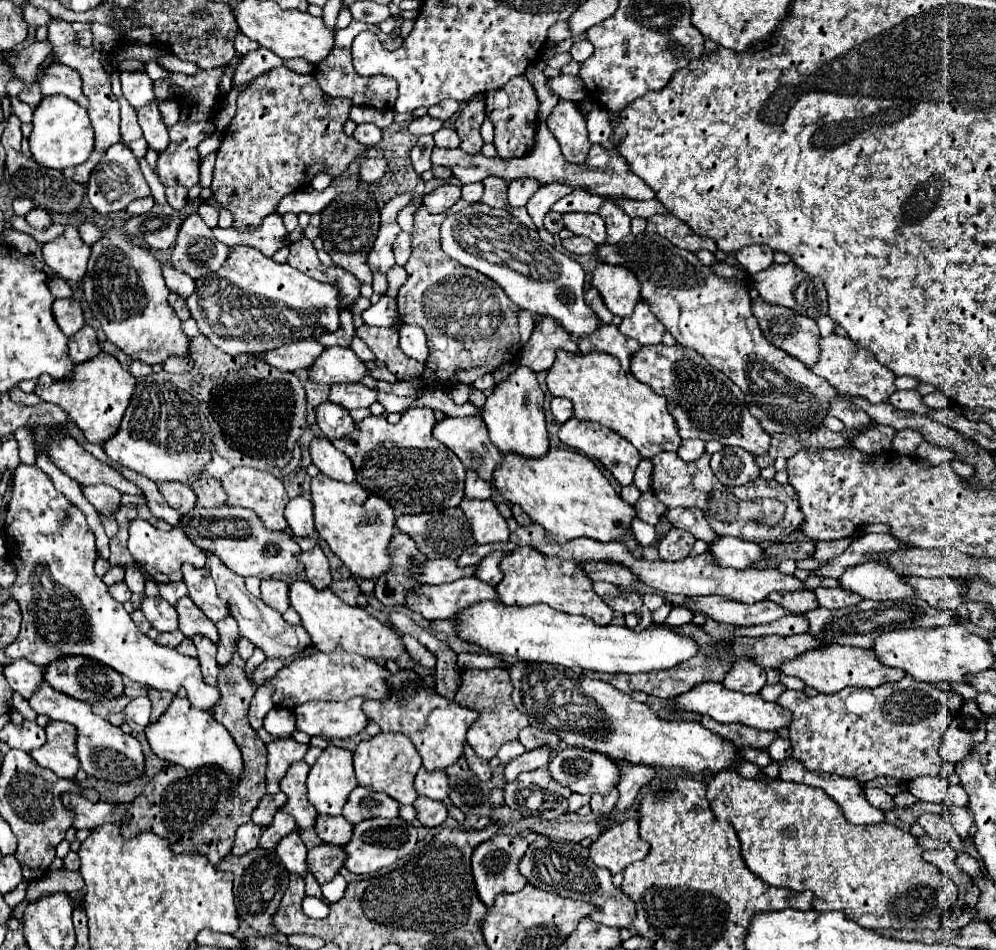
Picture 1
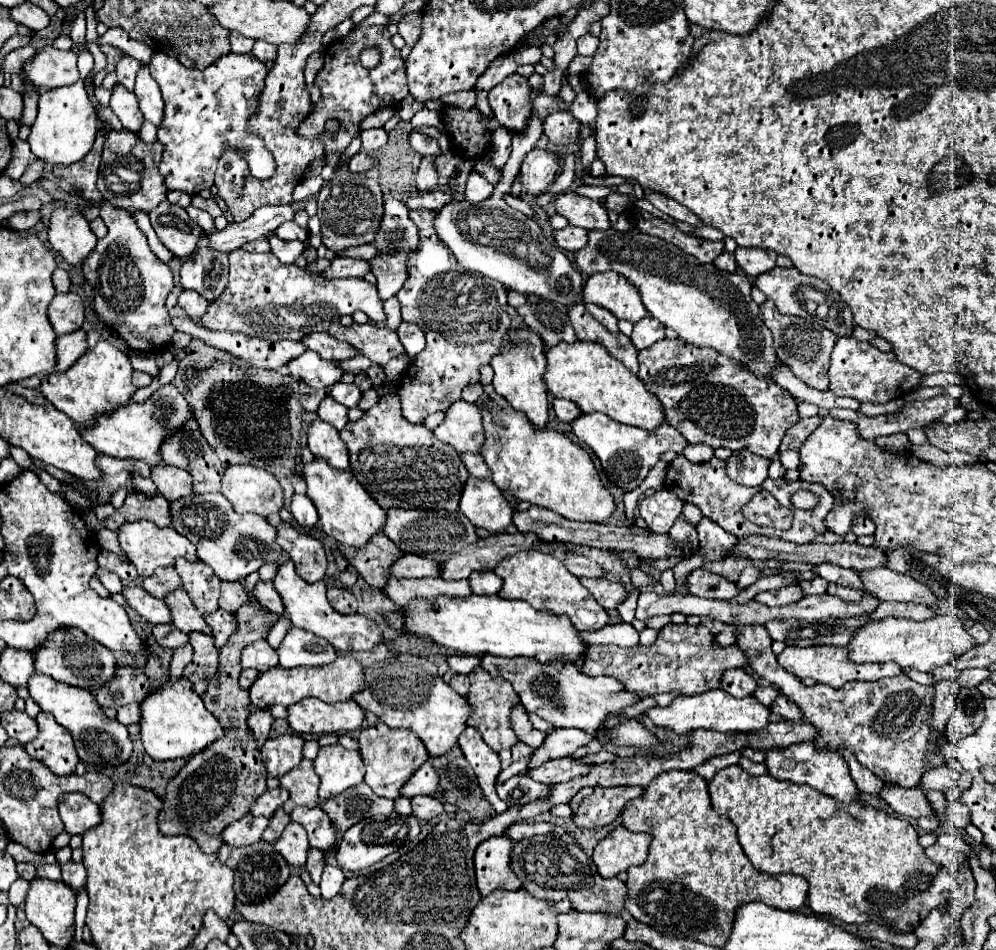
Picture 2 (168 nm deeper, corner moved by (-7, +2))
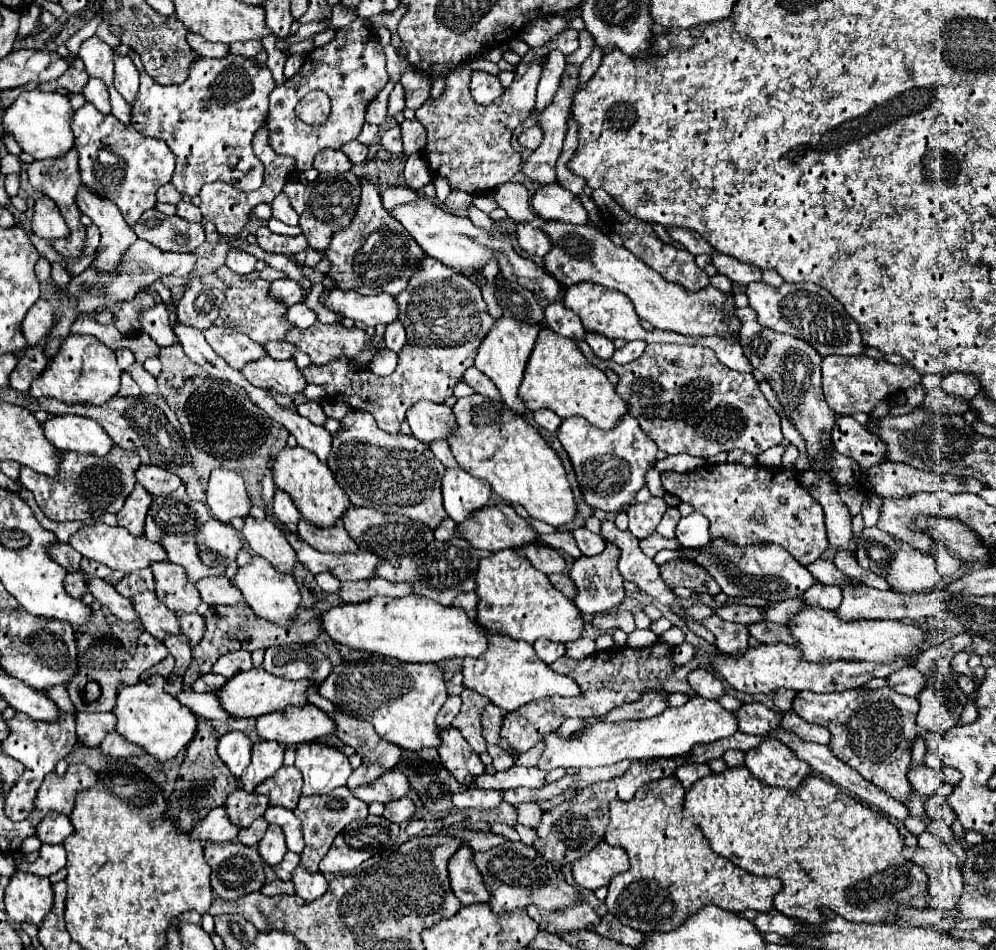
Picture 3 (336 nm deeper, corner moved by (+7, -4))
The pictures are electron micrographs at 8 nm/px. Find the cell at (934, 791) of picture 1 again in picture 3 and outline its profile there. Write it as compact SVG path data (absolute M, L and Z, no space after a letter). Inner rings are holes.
M922 766L920 770L910 772L908 780L910 780L914 790L918 790L922 794L934 794L940 788L940 784L944 782L944 772L938 772L938 770L932 770L928 766Z

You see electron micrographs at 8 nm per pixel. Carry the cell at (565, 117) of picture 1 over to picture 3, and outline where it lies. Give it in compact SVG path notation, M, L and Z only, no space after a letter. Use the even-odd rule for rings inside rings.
M532 126L532 128L526 128L526 130L520 134L518 140L520 140L520 144L522 144L524 148L536 150L536 148L542 144L542 140L544 140L544 132L542 132L540 126Z

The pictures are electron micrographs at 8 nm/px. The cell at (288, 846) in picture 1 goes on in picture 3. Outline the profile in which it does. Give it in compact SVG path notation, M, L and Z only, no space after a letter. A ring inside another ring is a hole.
M270 824L266 830L266 836L258 842L258 852L264 858L264 862L268 866L276 866L282 862L284 854L288 852L286 842L284 842L284 834L282 828L276 824Z

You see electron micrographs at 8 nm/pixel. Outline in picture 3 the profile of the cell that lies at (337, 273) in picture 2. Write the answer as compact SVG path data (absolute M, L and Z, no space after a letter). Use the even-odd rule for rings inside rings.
M274 280L270 284L270 288L274 290L276 298L282 298L286 304L296 304L304 298L304 288L300 282L296 280Z

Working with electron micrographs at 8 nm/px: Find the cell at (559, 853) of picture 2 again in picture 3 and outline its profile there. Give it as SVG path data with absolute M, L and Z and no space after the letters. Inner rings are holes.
M504 842L502 846L476 852L474 856L486 888L492 894L490 906L494 912L514 912L518 908L528 908L530 904L548 912L556 912L582 902L582 896L576 892L576 888L564 880L562 870L554 870L554 862L544 862L544 856L532 846L522 842Z

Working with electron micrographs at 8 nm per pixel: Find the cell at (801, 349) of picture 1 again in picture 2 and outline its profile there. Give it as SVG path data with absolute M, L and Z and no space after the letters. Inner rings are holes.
M766 300L760 306L760 318L764 320L764 324L770 328L772 336L774 336L774 350L780 362L784 362L804 384L816 388L816 390L830 390L830 382L828 382L828 366L830 366L830 352L836 344L836 334L832 334L830 330L816 326L808 320L800 320L794 316L782 316L776 306L772 304L772 300Z

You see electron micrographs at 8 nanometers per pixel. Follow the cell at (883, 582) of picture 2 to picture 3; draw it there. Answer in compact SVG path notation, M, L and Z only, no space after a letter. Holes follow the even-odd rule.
M816 560L812 564L808 564L808 570L814 574L816 580L820 580L822 584L832 584L832 586L860 586L858 580L842 574L832 562L826 562L826 560Z

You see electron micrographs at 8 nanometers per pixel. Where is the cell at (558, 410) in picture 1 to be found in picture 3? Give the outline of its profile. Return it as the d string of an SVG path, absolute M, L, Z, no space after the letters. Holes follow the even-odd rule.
M536 410L534 420L536 420L538 426L542 426L542 428L546 428L550 432L556 432L558 426L562 424L562 418L556 412L550 412L550 410Z

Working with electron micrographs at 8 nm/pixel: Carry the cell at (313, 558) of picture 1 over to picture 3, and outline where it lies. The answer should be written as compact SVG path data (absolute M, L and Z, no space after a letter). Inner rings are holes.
M246 516L242 534L248 546L262 558L266 558L278 572L292 574L296 566L296 552L290 542L284 538L284 532L278 530L270 520L254 520Z

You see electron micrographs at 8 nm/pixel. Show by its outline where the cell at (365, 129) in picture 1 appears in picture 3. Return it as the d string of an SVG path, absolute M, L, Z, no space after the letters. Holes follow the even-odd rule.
M354 140L354 142L346 142L346 146L342 146L342 152L350 158L352 164L360 164L366 160L366 154L368 154L368 146Z

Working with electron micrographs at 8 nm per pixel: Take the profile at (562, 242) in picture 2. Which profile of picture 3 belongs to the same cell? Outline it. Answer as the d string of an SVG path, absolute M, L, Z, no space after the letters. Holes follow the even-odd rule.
M518 224L518 242L528 254L534 254L540 258L552 250L550 236L544 230L532 228L528 224Z

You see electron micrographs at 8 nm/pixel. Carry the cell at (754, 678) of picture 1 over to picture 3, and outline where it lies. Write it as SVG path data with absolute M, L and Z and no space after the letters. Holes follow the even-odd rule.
M704 668L694 670L694 672L690 674L688 682L690 682L690 686L696 690L698 696L704 696L704 698L708 698L708 700L718 700L720 696L726 694L722 680L718 680L712 672L708 672L708 670L704 670Z

